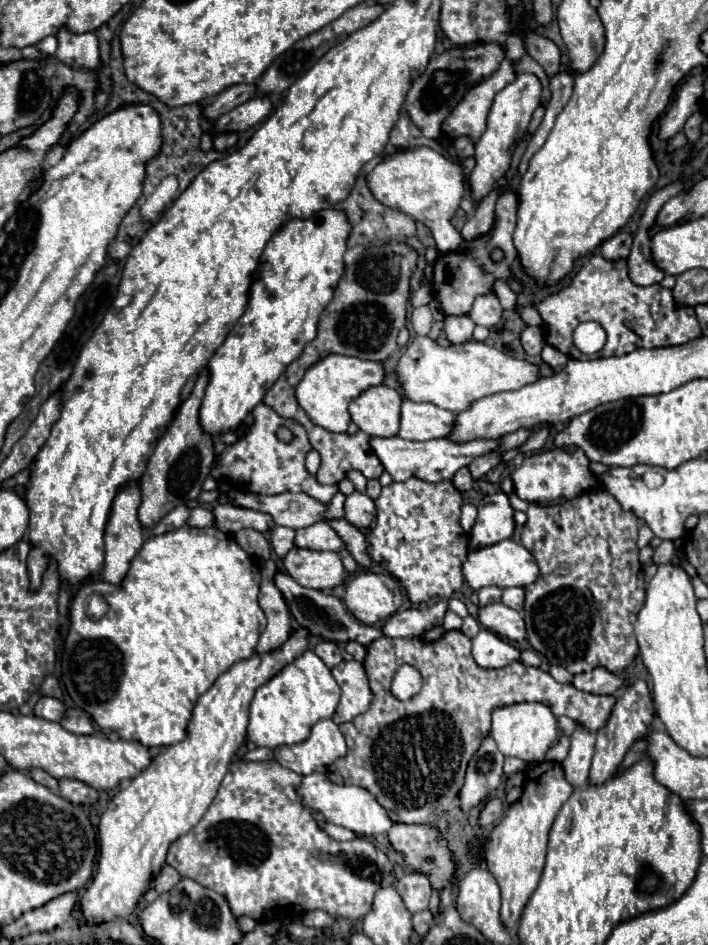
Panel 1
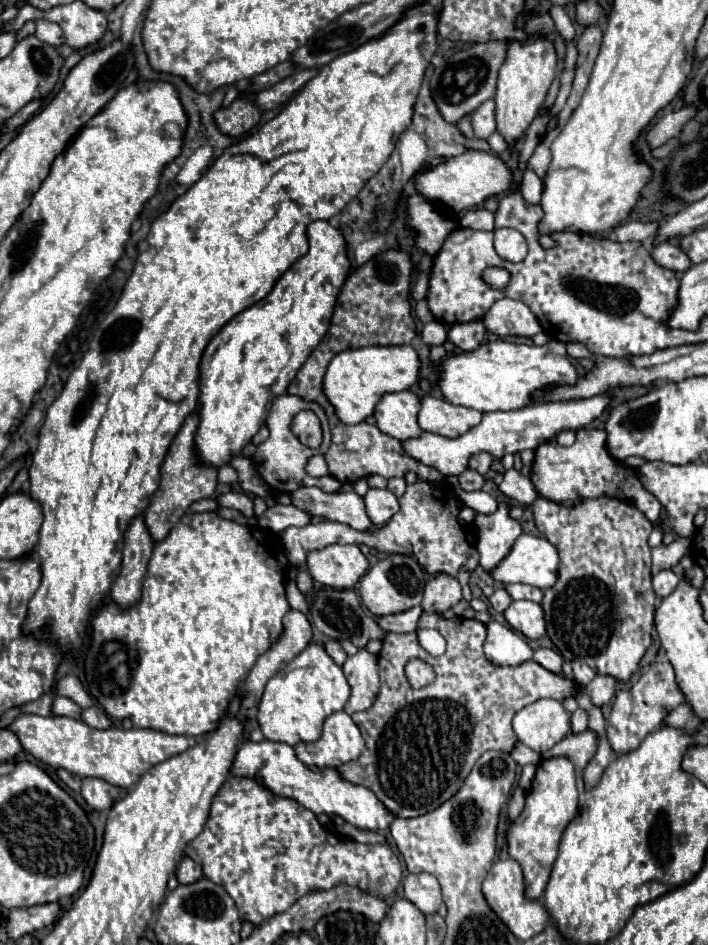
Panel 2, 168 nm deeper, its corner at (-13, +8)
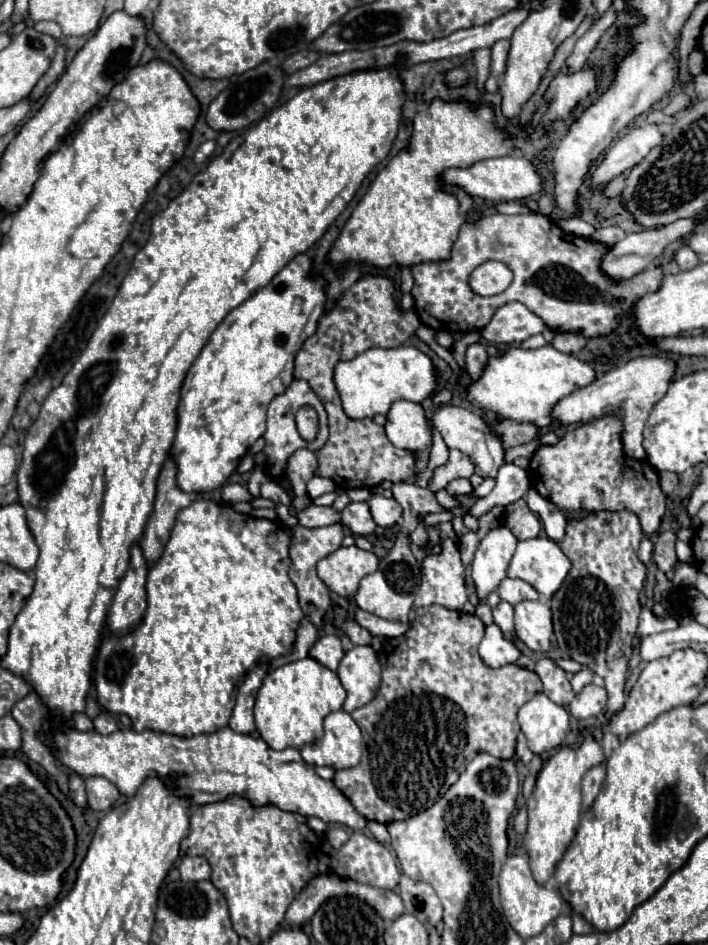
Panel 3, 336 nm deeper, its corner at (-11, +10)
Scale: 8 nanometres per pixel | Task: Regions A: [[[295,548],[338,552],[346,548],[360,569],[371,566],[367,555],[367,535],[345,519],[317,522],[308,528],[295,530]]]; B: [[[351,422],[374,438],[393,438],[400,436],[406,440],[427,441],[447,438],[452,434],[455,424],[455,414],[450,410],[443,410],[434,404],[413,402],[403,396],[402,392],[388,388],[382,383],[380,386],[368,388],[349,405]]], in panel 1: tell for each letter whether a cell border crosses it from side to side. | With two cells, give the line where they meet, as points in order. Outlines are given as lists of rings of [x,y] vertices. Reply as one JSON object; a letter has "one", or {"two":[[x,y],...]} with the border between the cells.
{"A":{"two":[[327,522],[343,541],[345,547]]},"B":{"two":[[404,396],[400,404],[397,434]]}}

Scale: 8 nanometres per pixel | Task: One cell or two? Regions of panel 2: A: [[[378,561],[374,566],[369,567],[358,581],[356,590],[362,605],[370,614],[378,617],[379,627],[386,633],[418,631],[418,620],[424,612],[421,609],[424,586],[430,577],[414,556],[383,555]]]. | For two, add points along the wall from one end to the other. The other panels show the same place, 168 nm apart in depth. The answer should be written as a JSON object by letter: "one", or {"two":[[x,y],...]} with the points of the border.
{"A":{"two":[[420,605],[418,604],[403,611],[388,613],[378,617]]}}

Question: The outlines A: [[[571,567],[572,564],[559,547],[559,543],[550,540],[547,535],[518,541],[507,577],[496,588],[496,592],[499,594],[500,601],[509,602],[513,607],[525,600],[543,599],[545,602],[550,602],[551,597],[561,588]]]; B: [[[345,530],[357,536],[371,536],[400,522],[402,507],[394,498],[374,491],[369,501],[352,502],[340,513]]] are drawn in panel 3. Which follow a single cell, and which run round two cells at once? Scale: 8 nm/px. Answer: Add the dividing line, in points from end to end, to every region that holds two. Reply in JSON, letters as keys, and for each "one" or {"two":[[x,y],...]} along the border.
{"A":{"two":[[507,577],[526,581],[541,598]]},"B":{"two":[[368,501],[369,511],[379,529]]}}

